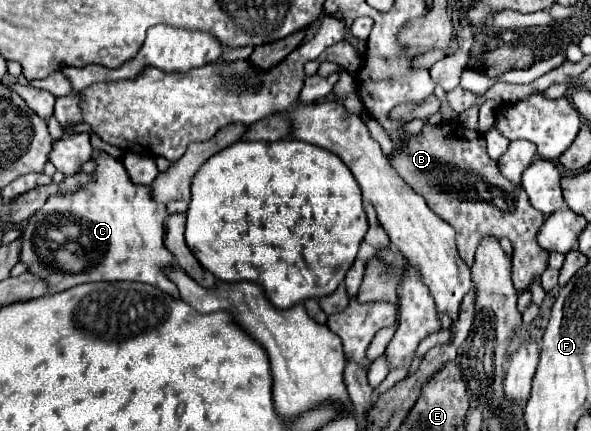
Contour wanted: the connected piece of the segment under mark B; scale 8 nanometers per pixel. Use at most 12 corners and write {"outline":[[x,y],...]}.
{"outline":[[479,132],[409,136],[391,166],[455,228],[473,264],[485,234],[513,242],[513,284],[549,266],[545,220],[499,174]]}

